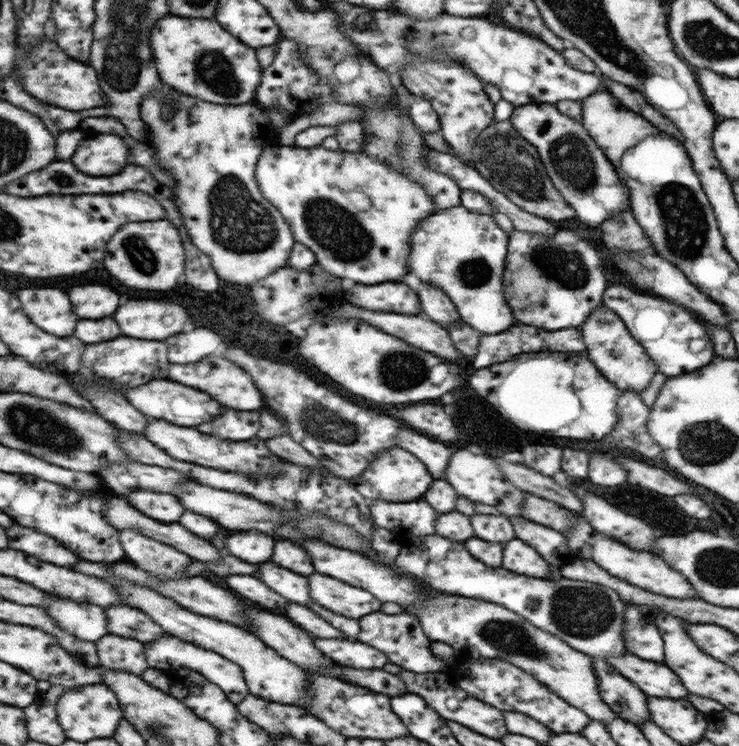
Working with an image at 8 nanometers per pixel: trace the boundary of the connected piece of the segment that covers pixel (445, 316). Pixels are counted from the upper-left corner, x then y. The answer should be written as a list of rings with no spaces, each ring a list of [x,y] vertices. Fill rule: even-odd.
[[[428,283],[420,284],[420,304],[422,305],[422,314],[435,320],[444,327],[454,323],[454,321],[462,321],[458,309],[452,302],[451,297],[447,295],[440,287],[430,286]]]

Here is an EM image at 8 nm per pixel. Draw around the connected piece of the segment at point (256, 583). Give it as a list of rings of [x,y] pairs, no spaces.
[[[228,576],[226,578],[228,588],[236,590],[238,594],[242,594],[244,598],[258,602],[264,608],[284,608],[288,604],[288,600],[276,592],[272,592],[272,588],[264,586],[258,578],[254,576]]]

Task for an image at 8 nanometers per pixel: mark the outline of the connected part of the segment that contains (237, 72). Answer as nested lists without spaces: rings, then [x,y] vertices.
[[[167,16],[154,24],[151,33],[152,51],[159,76],[180,92],[212,100],[214,104],[246,104],[260,86],[262,68],[256,52],[236,35],[212,19]]]

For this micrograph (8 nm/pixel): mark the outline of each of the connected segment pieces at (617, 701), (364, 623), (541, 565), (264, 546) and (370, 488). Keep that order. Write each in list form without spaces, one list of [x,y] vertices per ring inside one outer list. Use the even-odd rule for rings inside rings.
[[[599,658],[594,660],[594,670],[596,676],[600,676],[600,692],[604,692],[604,694],[602,694],[604,700],[608,700],[608,706],[610,706],[614,712],[618,712],[620,718],[632,720],[632,724],[639,724],[640,722],[638,722],[638,720],[646,720],[646,718],[650,716],[650,714],[648,714],[648,708],[650,708],[650,706],[644,704],[644,698],[648,700],[649,697],[647,695],[644,696],[644,694],[640,692],[641,689],[636,688],[634,683],[628,680],[628,678],[625,678],[619,670],[613,668],[608,661]]]
[[[374,612],[372,616],[364,616],[364,620],[360,620],[360,628],[364,628],[364,632],[360,632],[360,642],[364,644],[372,644],[374,648],[380,648],[380,652],[384,652],[388,656],[388,660],[392,660],[394,664],[410,670],[410,672],[438,672],[446,666],[446,662],[442,662],[436,656],[432,655],[430,650],[430,641],[420,622],[407,612],[403,614],[382,614],[382,612]]]
[[[510,540],[504,544],[504,568],[512,568],[512,572],[523,574],[524,576],[546,579],[550,574],[550,562],[546,562],[532,546],[526,544],[527,541]]]
[[[240,532],[234,536],[228,536],[228,540],[224,542],[224,548],[232,554],[238,556],[246,562],[252,564],[262,564],[268,562],[272,556],[272,548],[274,548],[274,540],[262,532]]]
[[[394,446],[394,448],[388,448],[388,450],[380,452],[378,458],[372,460],[370,468],[366,468],[362,474],[352,477],[349,481],[372,501],[410,502],[410,500],[422,499],[427,494],[428,488],[431,488],[434,480],[435,477],[431,475],[427,465],[420,462],[419,457],[412,456],[410,452],[402,447]]]

